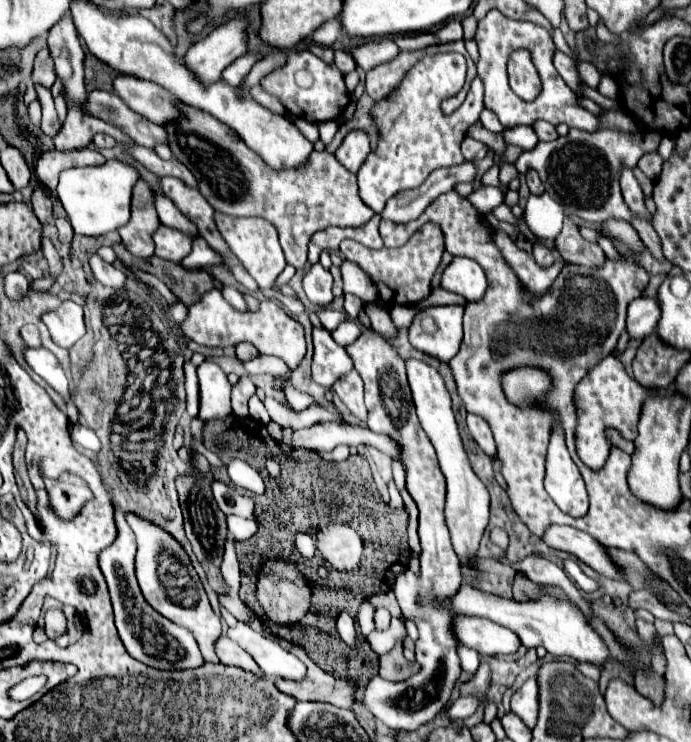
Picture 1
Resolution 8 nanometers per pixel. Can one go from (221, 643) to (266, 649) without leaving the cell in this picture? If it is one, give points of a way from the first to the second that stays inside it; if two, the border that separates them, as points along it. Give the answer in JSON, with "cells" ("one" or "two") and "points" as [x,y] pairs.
{"cells":"two","points":[[227,633],[227,635],[234,642],[236,642],[236,644],[239,644],[256,661],[256,664],[258,664],[258,666],[261,668],[261,673]]}

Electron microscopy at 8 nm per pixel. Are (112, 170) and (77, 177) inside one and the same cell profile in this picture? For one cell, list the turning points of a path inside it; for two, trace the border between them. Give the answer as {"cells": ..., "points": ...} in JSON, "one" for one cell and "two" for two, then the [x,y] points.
{"cells":"one","points":[[94,177]]}

